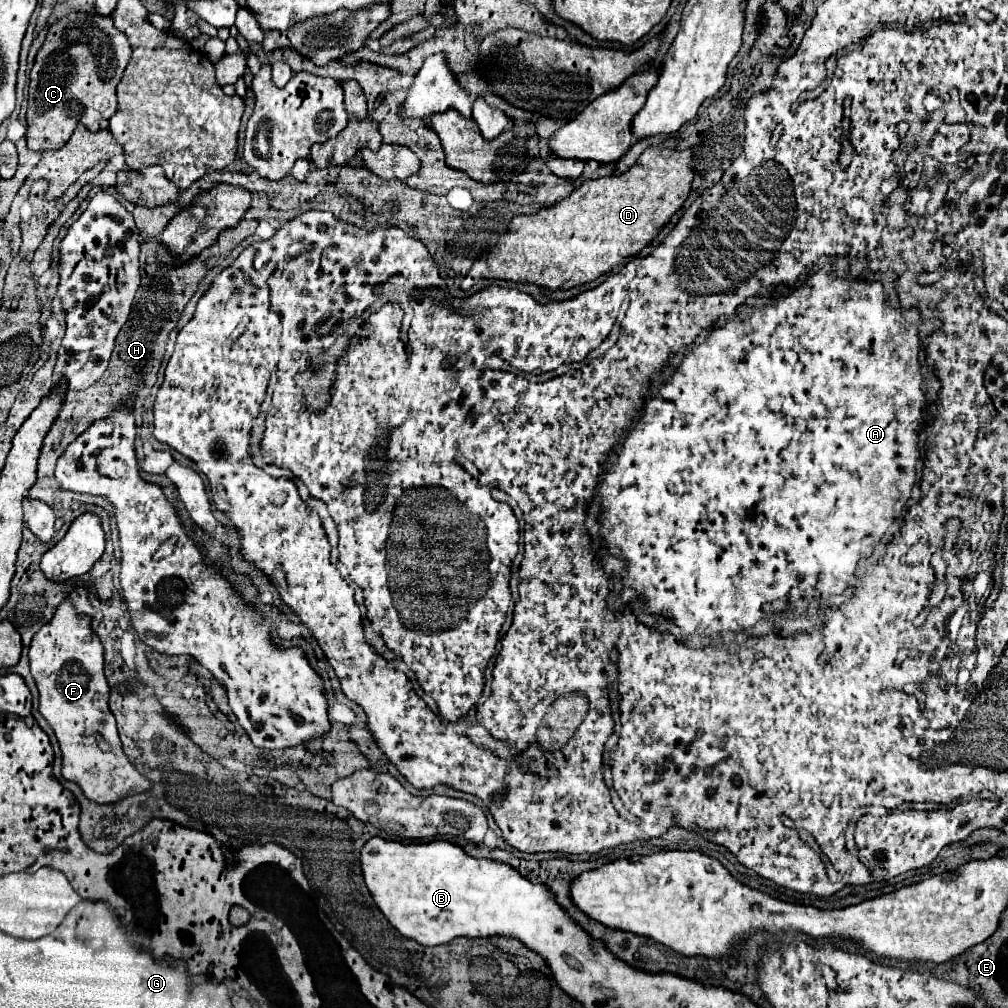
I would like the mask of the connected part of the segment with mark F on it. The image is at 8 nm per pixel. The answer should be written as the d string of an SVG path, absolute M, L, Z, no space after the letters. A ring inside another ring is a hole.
M64 601L54 619L34 635L28 657L40 691L40 713L54 729L62 749L62 771L74 773L64 779L80 785L84 795L100 805L150 791L152 783L136 771L122 751L116 721L108 709L110 687L104 677L104 647L90 629L90 621L78 617L72 603ZM90 735L100 735L112 747L98 747L96 739L94 743L88 739ZM88 771L92 771L92 777L86 777Z

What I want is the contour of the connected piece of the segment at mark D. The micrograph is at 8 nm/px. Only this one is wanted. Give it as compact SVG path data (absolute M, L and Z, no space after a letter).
M648 147L636 161L632 169L620 175L588 179L566 199L554 203L552 207L540 209L532 215L514 217L508 225L508 231L496 241L488 255L480 257L468 277L478 279L504 279L504 281L520 281L534 283L546 289L570 289L576 285L584 285L594 281L596 277L608 273L616 263L626 257L638 255L646 245L654 241L660 229L672 219L672 215L682 207L684 199L690 193L692 169L690 169L692 151L676 151L676 149L658 149Z

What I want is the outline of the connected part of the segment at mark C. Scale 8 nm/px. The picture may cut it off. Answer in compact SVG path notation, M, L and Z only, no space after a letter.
M66 15L58 19L46 35L30 73L26 143L32 151L56 151L66 145L78 123L98 131L118 107L116 85L128 65L132 49L110 17Z

